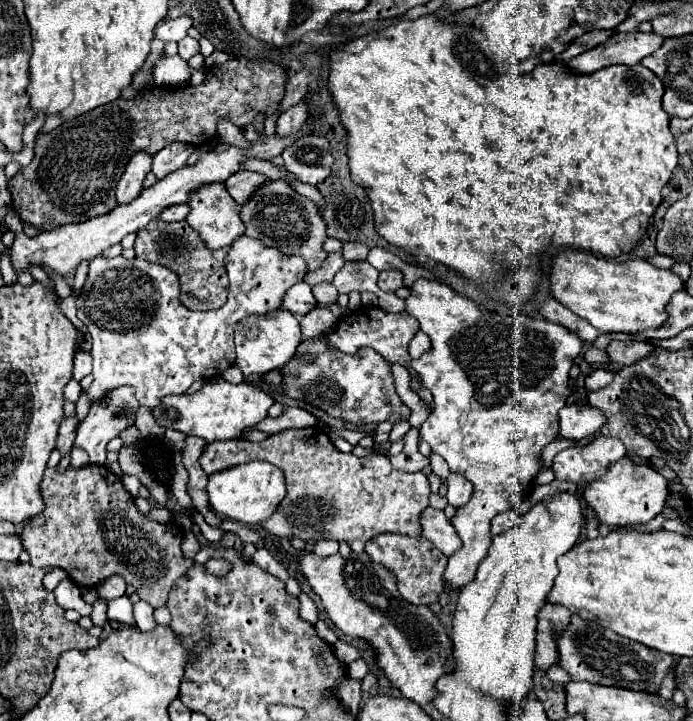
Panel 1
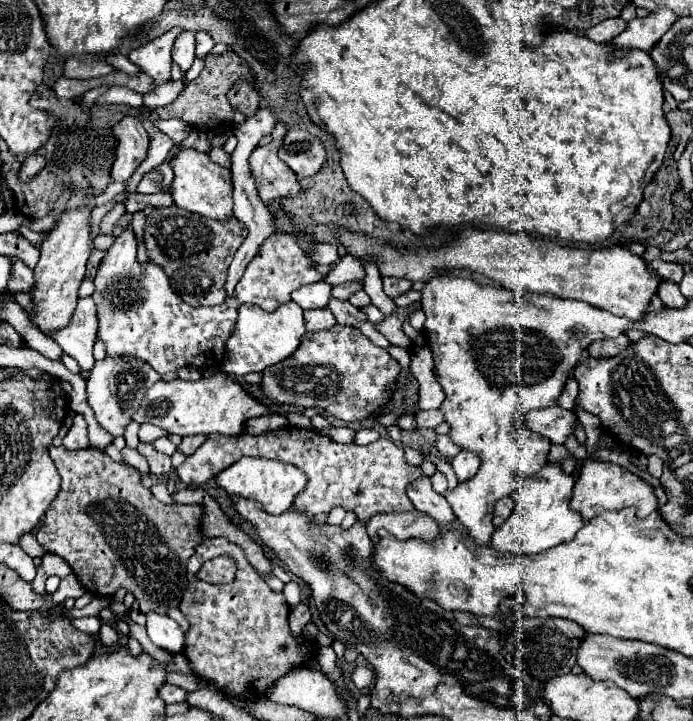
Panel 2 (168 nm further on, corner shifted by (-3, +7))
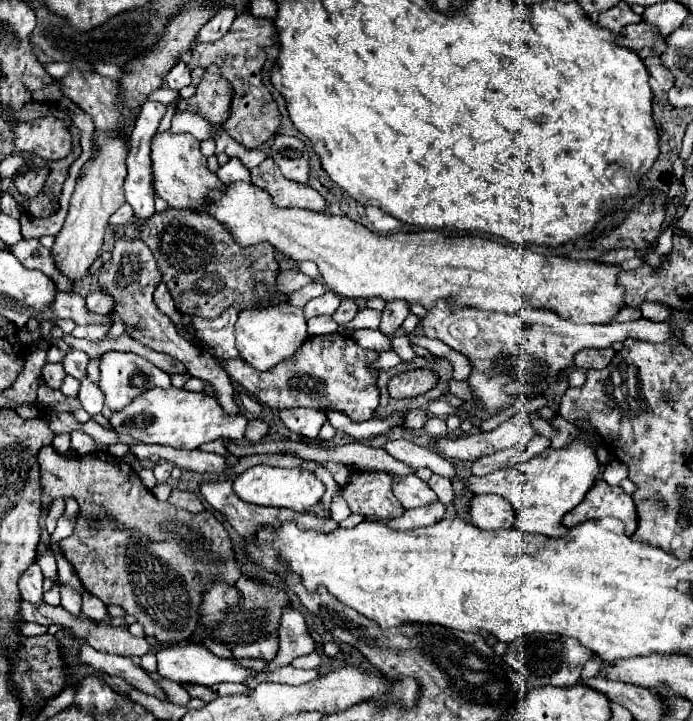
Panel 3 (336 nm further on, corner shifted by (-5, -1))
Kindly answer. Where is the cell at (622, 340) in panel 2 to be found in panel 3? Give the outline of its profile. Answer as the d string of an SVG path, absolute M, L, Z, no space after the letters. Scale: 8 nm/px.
M612 348L602 350L580 350L574 356L574 366L580 370L592 370L592 368L606 368L614 356Z

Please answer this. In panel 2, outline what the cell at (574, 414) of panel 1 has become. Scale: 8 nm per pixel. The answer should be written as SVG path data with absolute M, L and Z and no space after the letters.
M560 406L534 410L530 416L526 416L526 428L546 436L552 444L564 444L568 436L574 434L576 424L578 416L574 410L564 410Z

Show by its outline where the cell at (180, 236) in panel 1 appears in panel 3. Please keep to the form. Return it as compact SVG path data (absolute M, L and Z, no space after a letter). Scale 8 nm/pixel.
M168 208L156 212L140 226L142 242L152 250L158 268L164 274L164 284L174 298L180 312L196 314L202 318L216 318L226 308L236 308L238 312L254 308L266 300L256 298L256 284L266 284L276 290L276 300L286 302L288 294L278 292L276 274L278 262L274 248L270 244L258 244L256 248L236 248L232 236L212 220L212 216L196 210L176 210Z

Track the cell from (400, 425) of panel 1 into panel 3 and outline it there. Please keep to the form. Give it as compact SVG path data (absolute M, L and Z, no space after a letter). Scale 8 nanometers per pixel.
M356 330L352 334L352 338L358 340L362 348L368 348L368 350L378 352L378 350L384 350L384 348L392 348L392 346L388 346L390 340L386 336L382 336L380 330Z

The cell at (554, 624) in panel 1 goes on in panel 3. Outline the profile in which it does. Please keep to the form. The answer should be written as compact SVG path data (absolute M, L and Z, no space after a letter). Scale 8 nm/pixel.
M534 634L534 636L522 636L520 640L514 640L508 644L508 652L504 654L504 662L512 666L520 676L524 676L526 684L536 686L572 686L578 682L582 666L586 660L590 660L588 648L584 648L578 640L572 640L568 636L548 636L548 634Z

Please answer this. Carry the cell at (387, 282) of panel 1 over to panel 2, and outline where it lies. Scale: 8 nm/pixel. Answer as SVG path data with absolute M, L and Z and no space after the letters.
M384 276L382 282L384 282L384 292L390 298L394 298L398 294L404 294L404 292L408 292L412 288L412 282L406 280L406 278L390 278L390 276Z

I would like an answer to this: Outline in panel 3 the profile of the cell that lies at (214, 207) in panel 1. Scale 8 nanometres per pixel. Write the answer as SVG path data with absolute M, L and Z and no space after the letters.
M170 130L158 132L152 138L152 170L154 170L154 186L160 198L168 202L172 208L192 208L200 210L204 206L206 194L212 188L224 188L216 174L206 168L206 158L200 152L200 142L190 134L174 134Z

